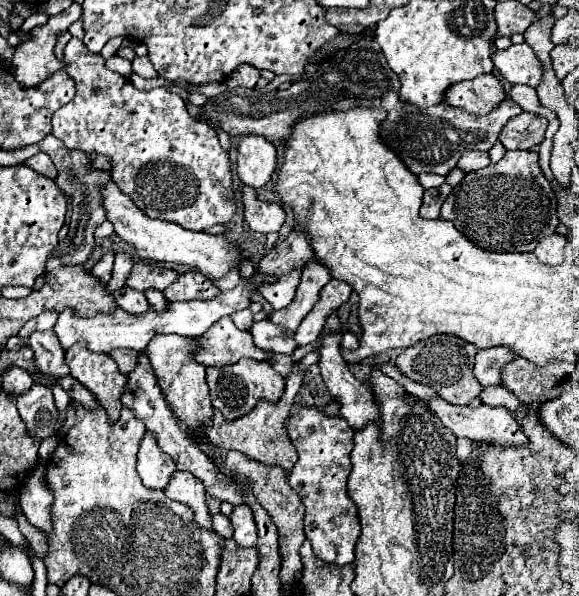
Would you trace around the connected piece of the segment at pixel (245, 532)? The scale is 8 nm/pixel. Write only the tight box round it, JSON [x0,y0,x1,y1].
[230,504,258,548]

